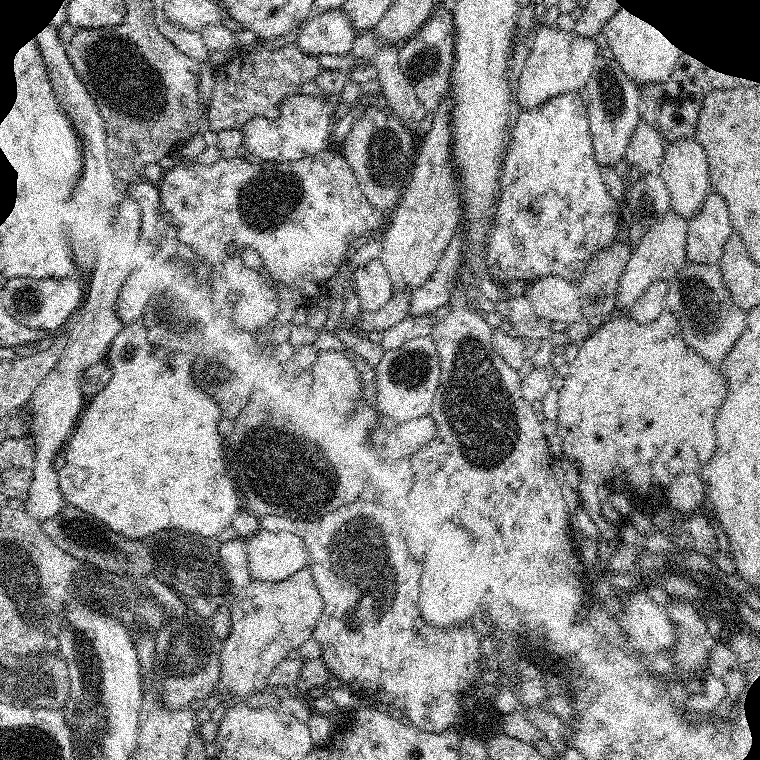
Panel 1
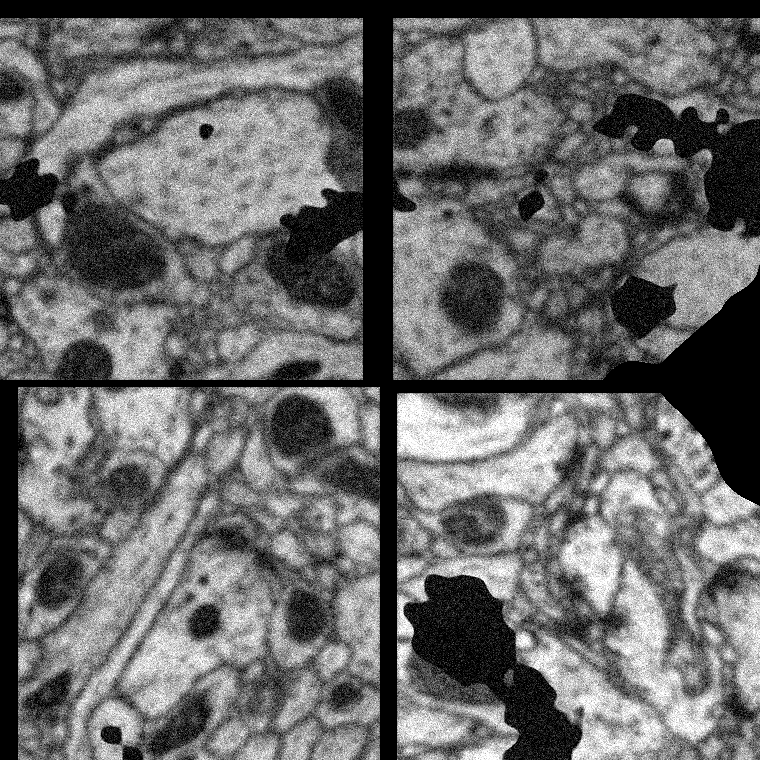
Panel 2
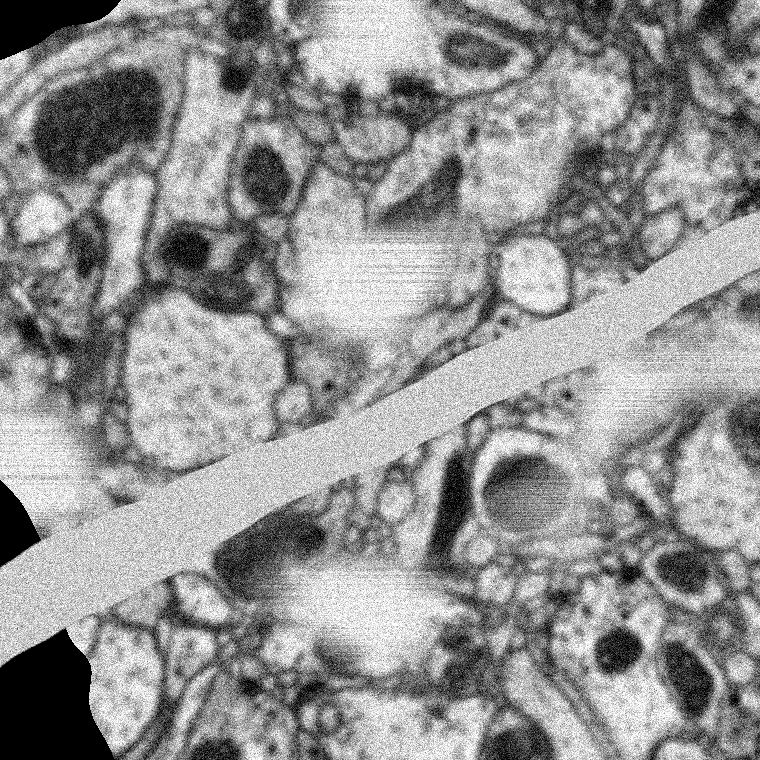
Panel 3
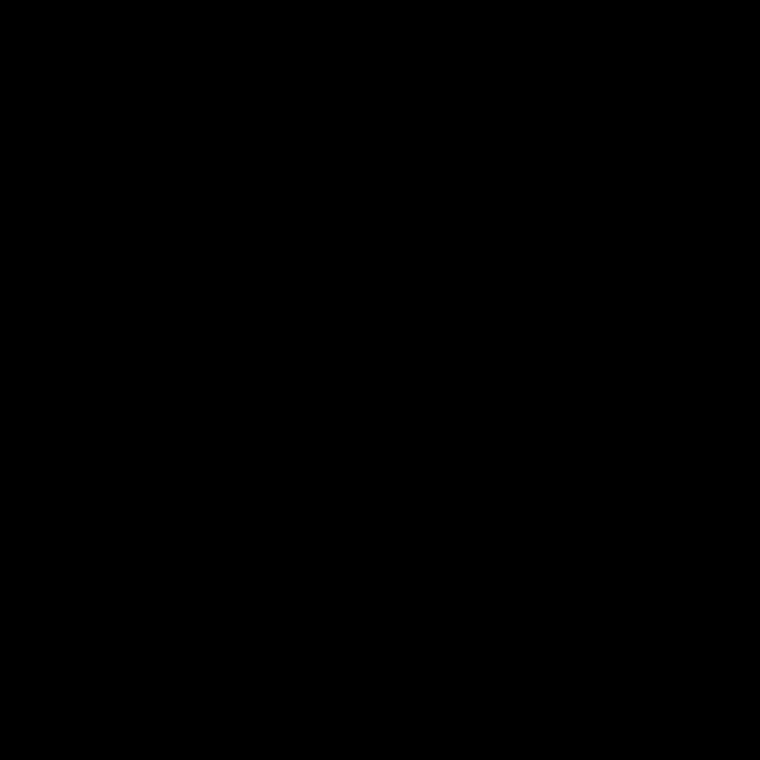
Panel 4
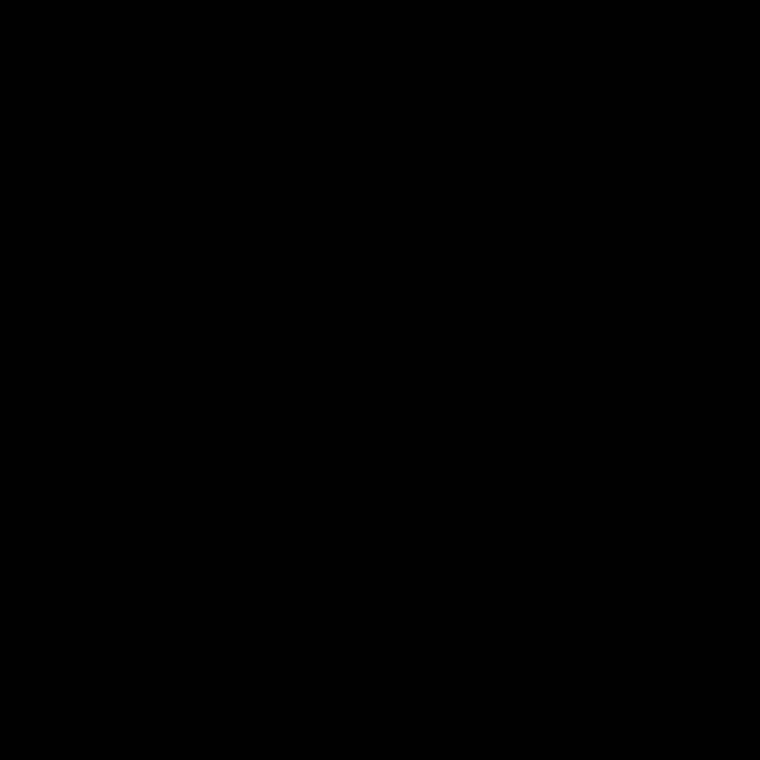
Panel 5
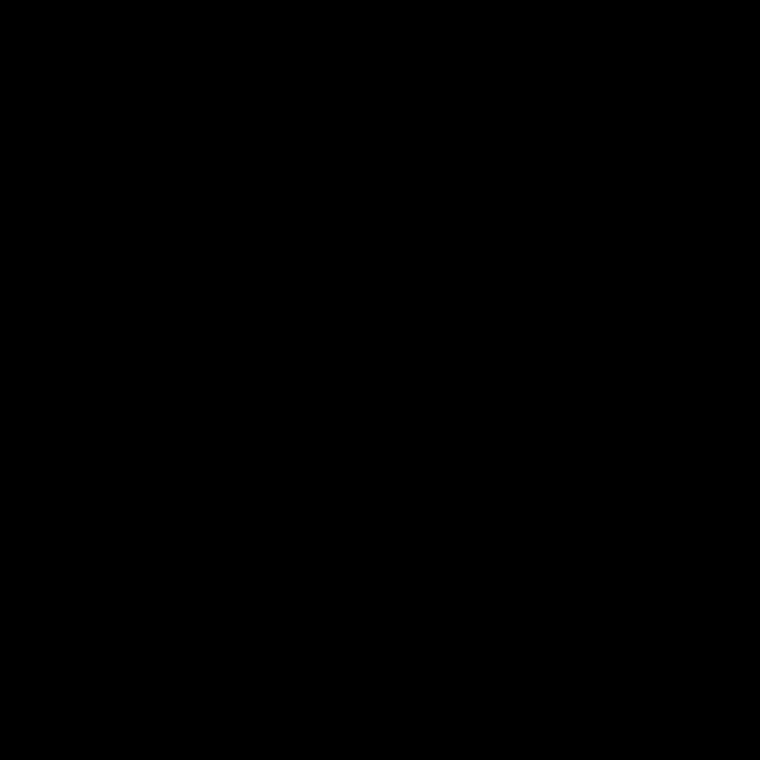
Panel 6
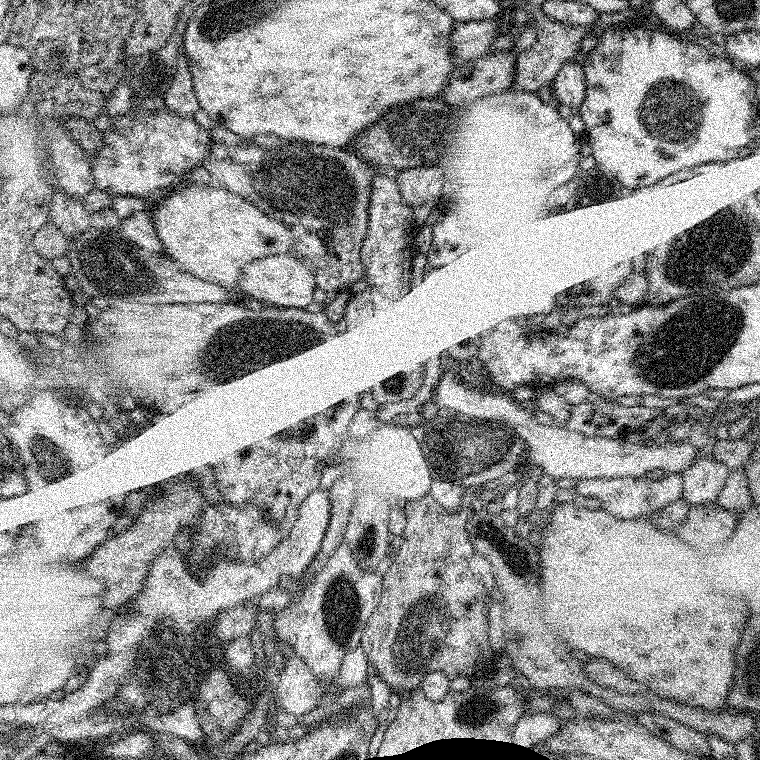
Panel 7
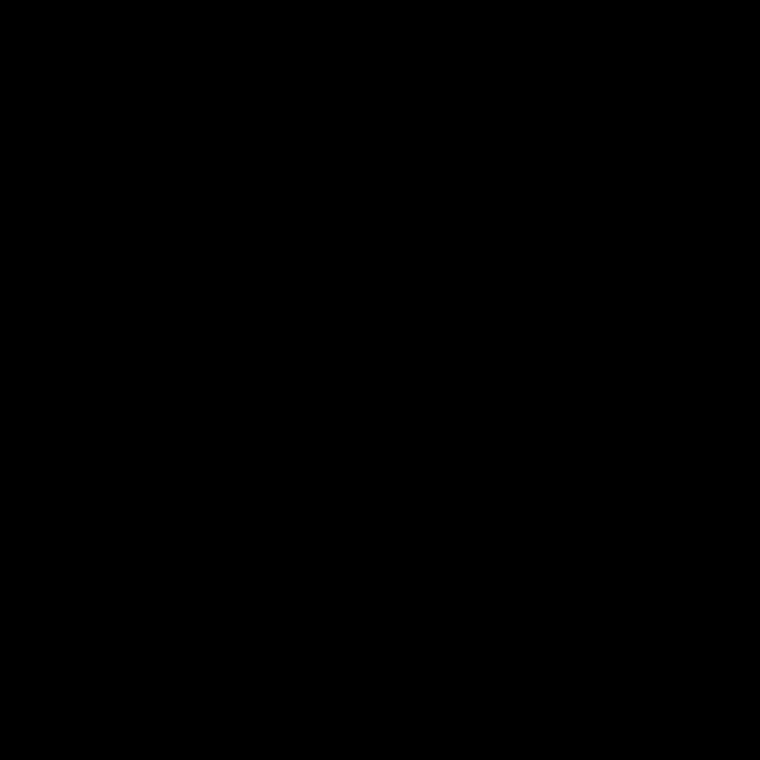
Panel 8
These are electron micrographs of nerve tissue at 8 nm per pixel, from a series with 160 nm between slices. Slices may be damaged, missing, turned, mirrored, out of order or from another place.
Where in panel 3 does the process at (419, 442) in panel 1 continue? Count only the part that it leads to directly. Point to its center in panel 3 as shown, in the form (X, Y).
(557, 423)

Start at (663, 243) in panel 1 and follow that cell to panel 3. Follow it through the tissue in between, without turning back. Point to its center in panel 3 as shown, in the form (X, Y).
(757, 640)

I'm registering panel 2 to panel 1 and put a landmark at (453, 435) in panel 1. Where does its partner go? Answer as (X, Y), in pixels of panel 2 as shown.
(406, 88)

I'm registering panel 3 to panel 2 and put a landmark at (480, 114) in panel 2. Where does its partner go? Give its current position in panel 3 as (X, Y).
(567, 295)

